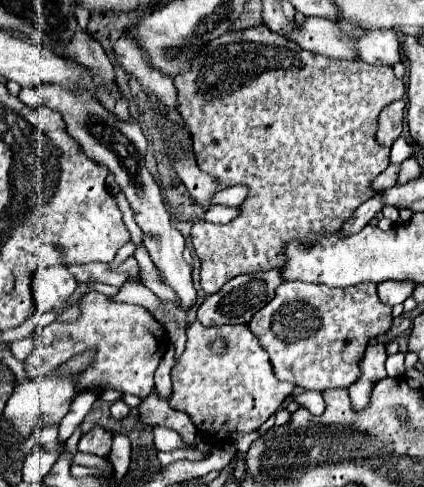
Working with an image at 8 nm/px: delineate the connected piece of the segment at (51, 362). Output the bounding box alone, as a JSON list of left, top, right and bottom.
[25,290,165,398]

